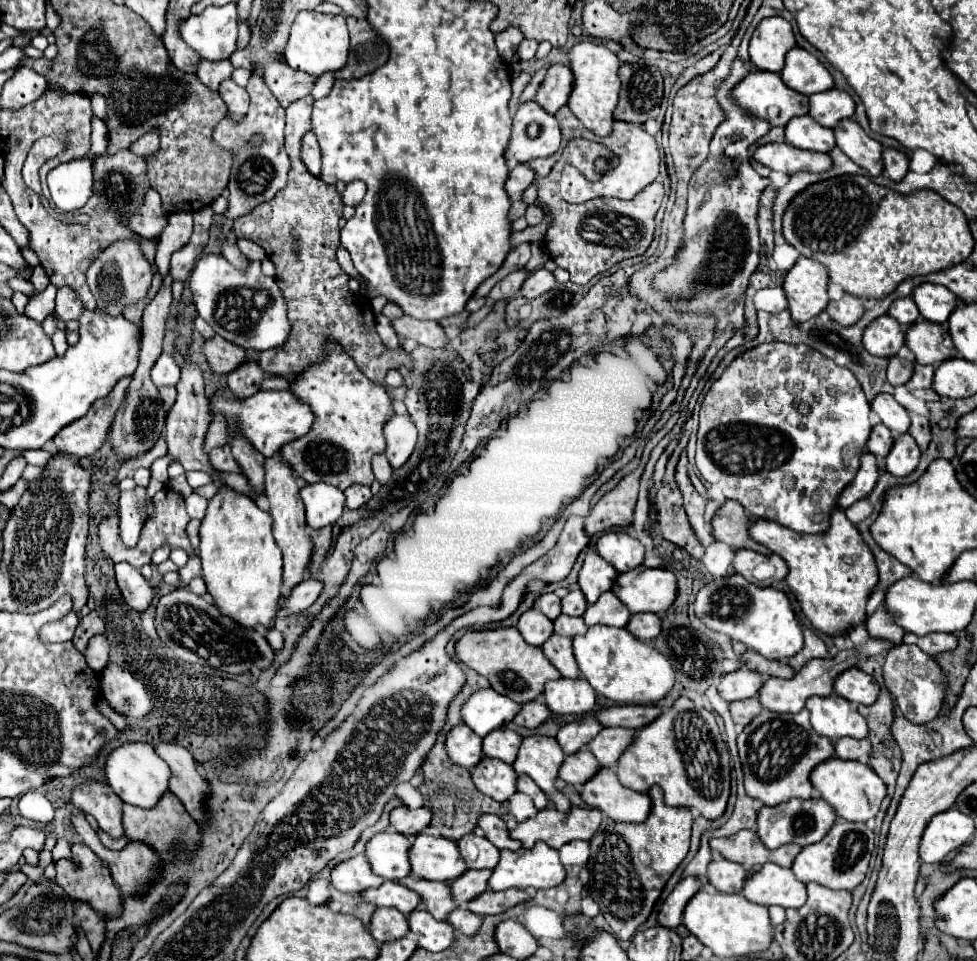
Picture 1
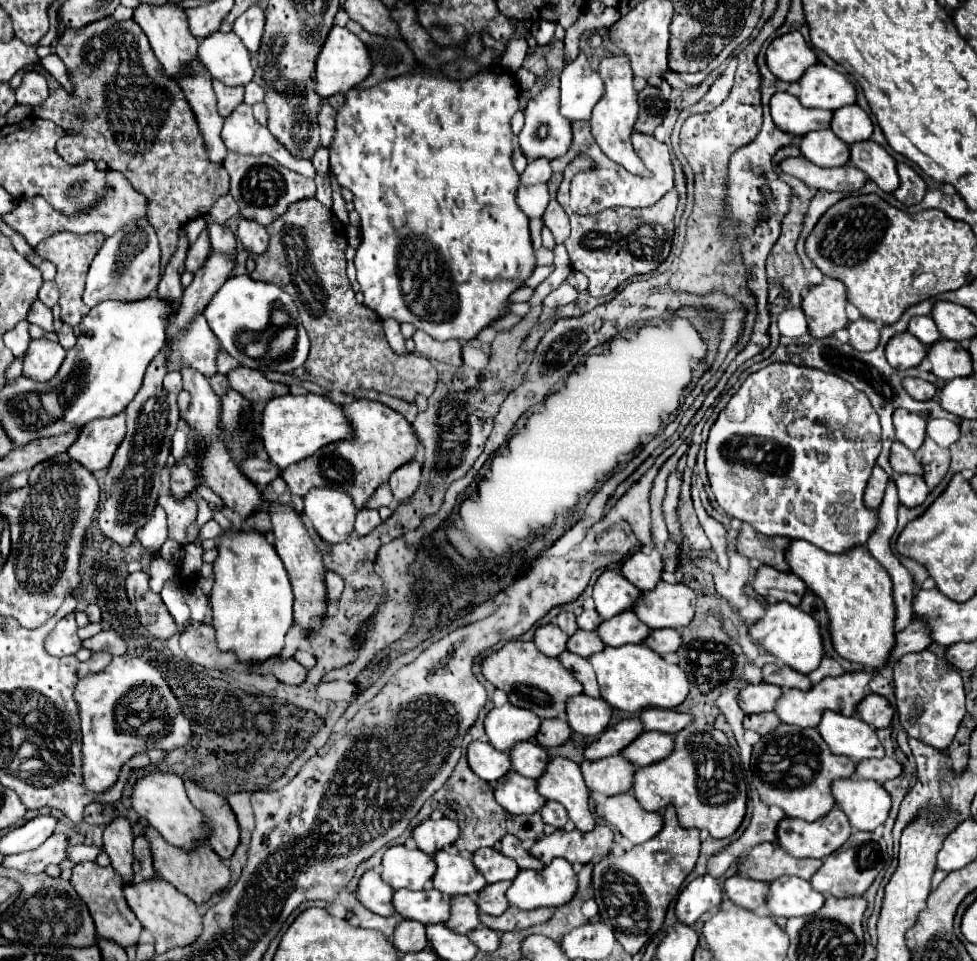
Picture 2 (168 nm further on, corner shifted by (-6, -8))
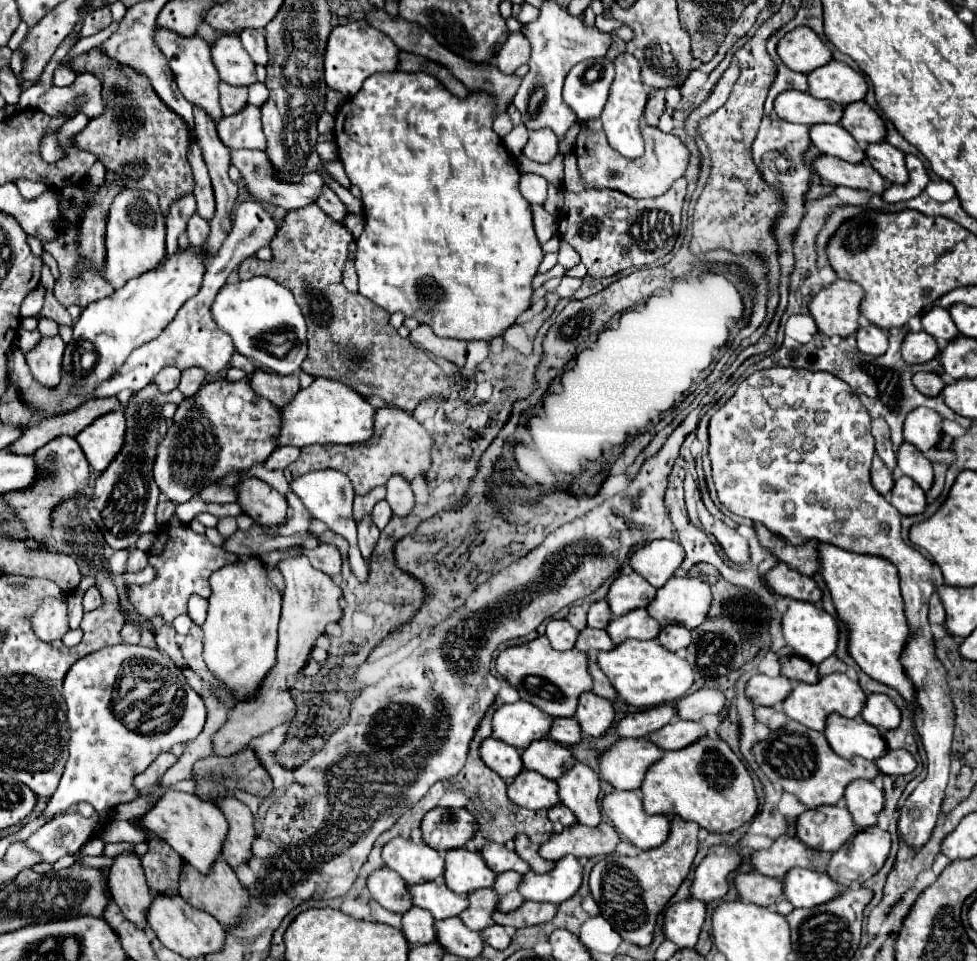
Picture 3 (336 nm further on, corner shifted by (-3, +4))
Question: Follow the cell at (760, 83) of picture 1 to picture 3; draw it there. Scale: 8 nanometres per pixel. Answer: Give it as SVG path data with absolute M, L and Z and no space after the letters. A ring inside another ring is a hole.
M797 90L783 92L775 100L775 112L783 120L795 122L795 124L807 124L807 126L839 124L843 110L845 108L835 104L835 102L817 100L811 94L797 92Z

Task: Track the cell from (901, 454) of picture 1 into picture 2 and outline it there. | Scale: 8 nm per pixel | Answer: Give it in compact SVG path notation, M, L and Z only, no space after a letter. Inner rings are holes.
M902 474L896 478L896 488L898 488L898 496L900 496L900 504L914 508L918 504L922 504L930 492L930 488L926 486L924 478L918 478L914 474Z

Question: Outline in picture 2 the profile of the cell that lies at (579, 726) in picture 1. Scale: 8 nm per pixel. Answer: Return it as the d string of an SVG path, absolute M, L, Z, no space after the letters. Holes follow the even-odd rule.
M638 718L620 720L618 724L606 728L598 740L594 740L592 744L588 744L584 748L584 758L586 760L598 760L598 758L614 756L624 746L628 746L640 732L642 732L642 724Z

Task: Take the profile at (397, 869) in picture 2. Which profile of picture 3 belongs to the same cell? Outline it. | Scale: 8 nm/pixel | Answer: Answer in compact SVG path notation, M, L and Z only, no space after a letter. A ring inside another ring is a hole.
M395 838L383 848L383 862L407 884L437 880L443 876L445 866L441 852L429 848L427 844L415 844L413 840L405 838Z

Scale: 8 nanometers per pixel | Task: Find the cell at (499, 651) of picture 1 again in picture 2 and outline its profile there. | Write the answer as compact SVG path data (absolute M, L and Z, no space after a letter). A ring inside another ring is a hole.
M510 640L500 650L488 654L480 662L482 676L496 688L508 694L508 700L518 706L532 710L540 720L544 718L562 718L566 708L566 698L582 694L582 684L558 662L558 658L544 656L536 650L534 642Z

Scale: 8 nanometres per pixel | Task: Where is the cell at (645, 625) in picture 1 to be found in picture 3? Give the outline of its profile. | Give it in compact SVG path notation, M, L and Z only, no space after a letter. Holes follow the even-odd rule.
M669 624L669 626L663 626L657 640L671 652L677 652L677 650L683 650L691 644L691 632L679 624Z

